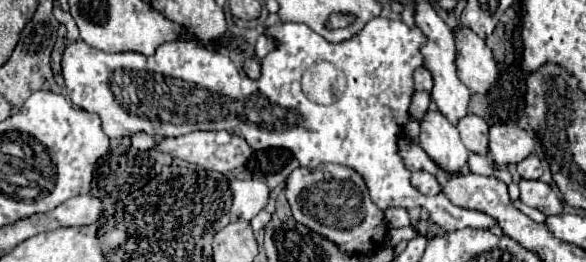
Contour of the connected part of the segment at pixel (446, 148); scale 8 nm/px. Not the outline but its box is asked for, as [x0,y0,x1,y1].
[419,110,469,172]

